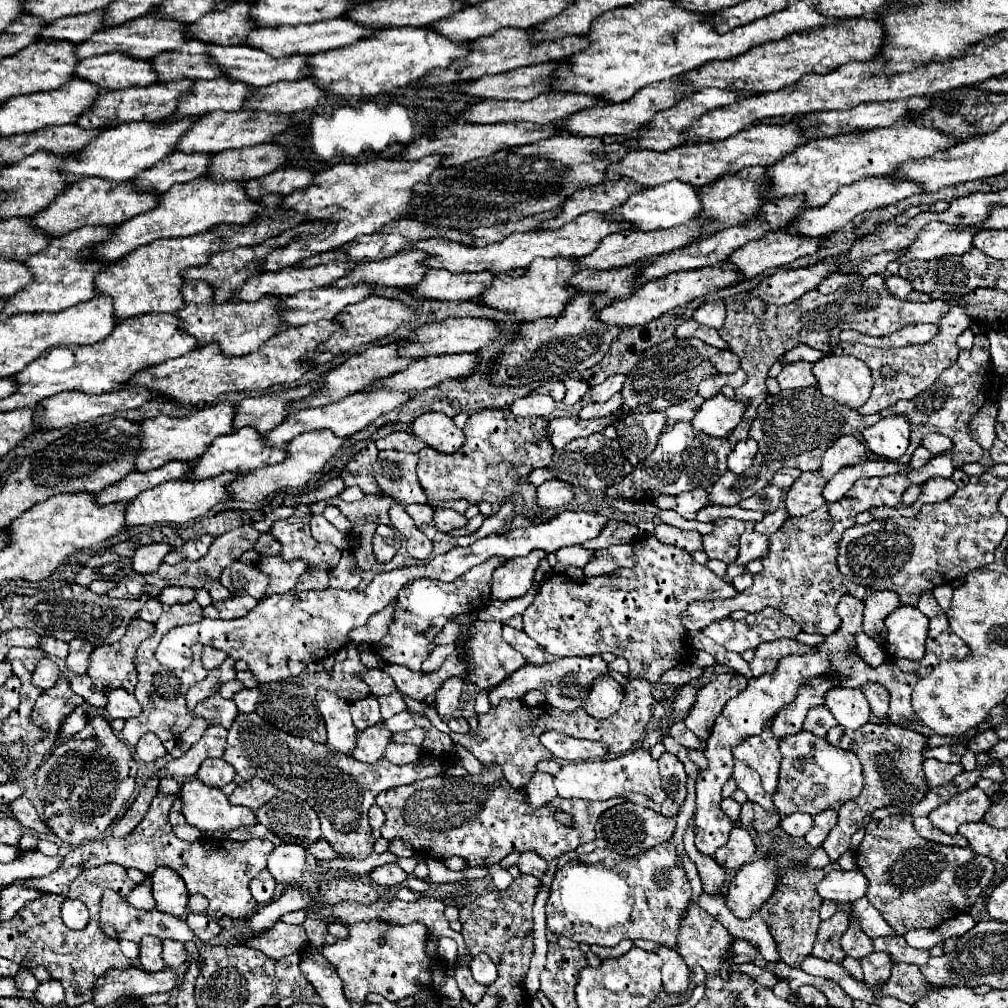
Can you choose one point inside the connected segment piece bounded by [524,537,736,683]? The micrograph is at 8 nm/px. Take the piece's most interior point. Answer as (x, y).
(636, 613)

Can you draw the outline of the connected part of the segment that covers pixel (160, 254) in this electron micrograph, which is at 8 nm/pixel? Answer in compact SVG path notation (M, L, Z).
M212 231L178 239L158 239L154 243L142 245L132 255L126 255L124 259L110 263L110 267L106 267L102 275L96 275L94 279L96 295L112 297L116 323L146 313L176 313L178 309L184 307L184 299L180 293L184 279L180 271L204 265L212 253L220 251L220 245L222 241Z

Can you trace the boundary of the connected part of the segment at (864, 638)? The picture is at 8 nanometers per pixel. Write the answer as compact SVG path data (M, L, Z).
M856 633L856 645L854 645L854 653L860 655L862 661L866 661L868 665L872 667L878 667L884 659L886 659L886 653L884 649L874 641L870 639L866 633Z

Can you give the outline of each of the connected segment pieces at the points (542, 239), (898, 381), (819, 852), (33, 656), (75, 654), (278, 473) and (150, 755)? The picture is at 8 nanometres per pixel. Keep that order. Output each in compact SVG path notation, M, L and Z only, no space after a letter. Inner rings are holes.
M584 213L576 217L574 221L566 223L560 229L554 231L530 231L530 233L514 233L506 237L504 241L498 243L488 243L486 247L468 247L462 243L454 243L448 239L424 239L422 243L414 243L412 249L426 253L426 267L432 269L446 269L452 273L480 273L480 271L492 271L492 273L502 273L510 271L516 267L528 267L536 257L570 257L570 259L580 259L584 255L590 255L600 239L604 239L610 233L626 231L628 223L614 223L606 221L600 217L600 213Z
M952 307L940 321L938 321L938 335L934 339L930 339L924 345L908 345L908 347L888 347L888 349L874 349L862 343L846 343L840 341L838 347L834 349L836 355L854 355L858 359L862 359L874 375L874 389L870 399L858 409L860 415L874 415L880 413L882 409L886 409L888 405L894 405L898 399L914 399L920 391L924 391L926 387L930 387L938 375L950 367L954 363L954 359L958 357L960 348L956 343L959 336L965 329L970 327L973 321L966 314L962 307ZM890 365L896 371L894 379L888 379L882 375L882 367Z
M818 847L814 851L814 855L808 859L808 865L810 867L816 867L816 869L824 869L828 863L830 863L830 857L828 857L828 853L822 847Z
M12 649L10 651L10 659L20 659L24 663L24 667L28 671L33 672L36 668L36 663L38 663L38 659L44 657L42 653L44 652L40 651L40 649Z
M80 637L72 639L72 641L70 641L70 653L68 653L68 657L66 657L66 667L68 667L72 673L76 673L76 675L86 673L86 669L88 669L88 665L90 665L90 653L92 653L92 651L94 651L94 647L90 645L90 641L80 639Z
M324 429L324 431L312 431L312 433L302 433L298 437L294 437L288 445L284 445L284 449L288 451L288 457L272 467L262 467L256 469L252 473L240 475L238 479L234 479L234 483L230 483L230 495L234 495L234 501L262 501L266 499L272 491L280 491L280 489L288 489L288 487L302 487L306 481L310 481L310 477L318 471L322 471L322 467L326 465L326 461L330 457L334 457L334 453L338 451L338 447L346 443L346 439L336 437L332 431Z
M146 733L146 735L142 735L142 739L136 745L136 755L142 761L156 761L156 759L162 759L166 755L166 749L154 733Z

